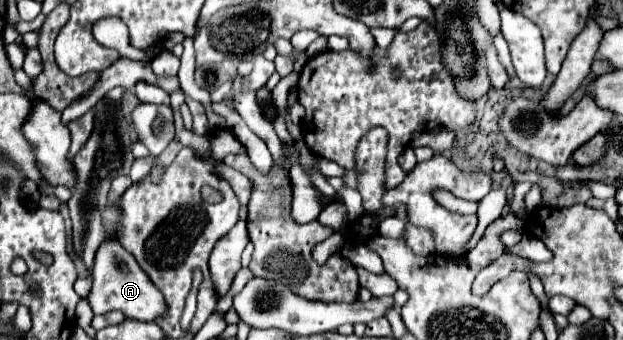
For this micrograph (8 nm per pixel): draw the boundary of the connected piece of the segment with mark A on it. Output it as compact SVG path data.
M113 238L101 242L91 276L93 276L93 288L87 298L95 314L107 314L111 310L119 310L127 318L153 322L165 310L163 294L153 286L149 276L139 268L135 258Z

